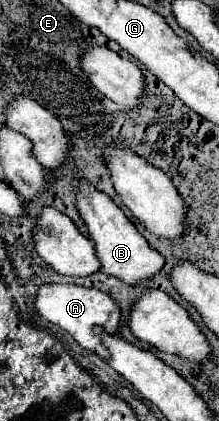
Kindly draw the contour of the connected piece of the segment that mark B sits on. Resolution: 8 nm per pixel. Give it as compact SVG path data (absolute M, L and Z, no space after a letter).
M81 185L81 191L77 195L77 209L87 223L89 237L95 243L95 251L105 273L117 277L127 285L141 285L163 269L165 259L153 247L149 247L145 237L105 193L97 191L93 185Z

